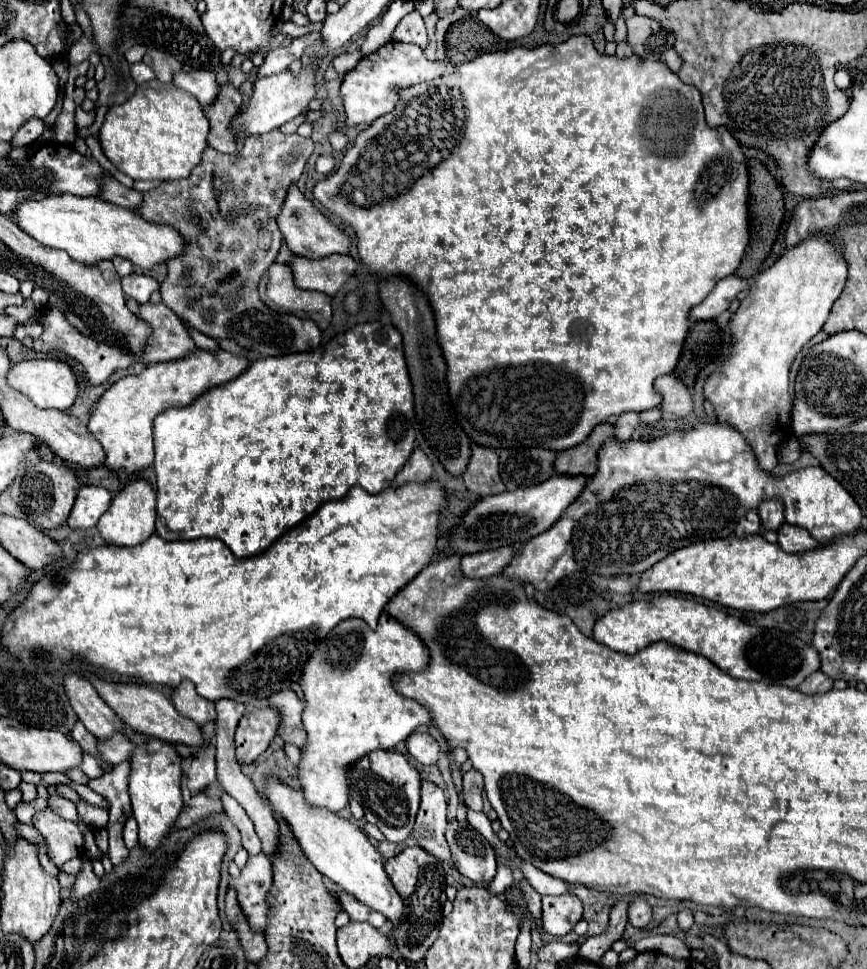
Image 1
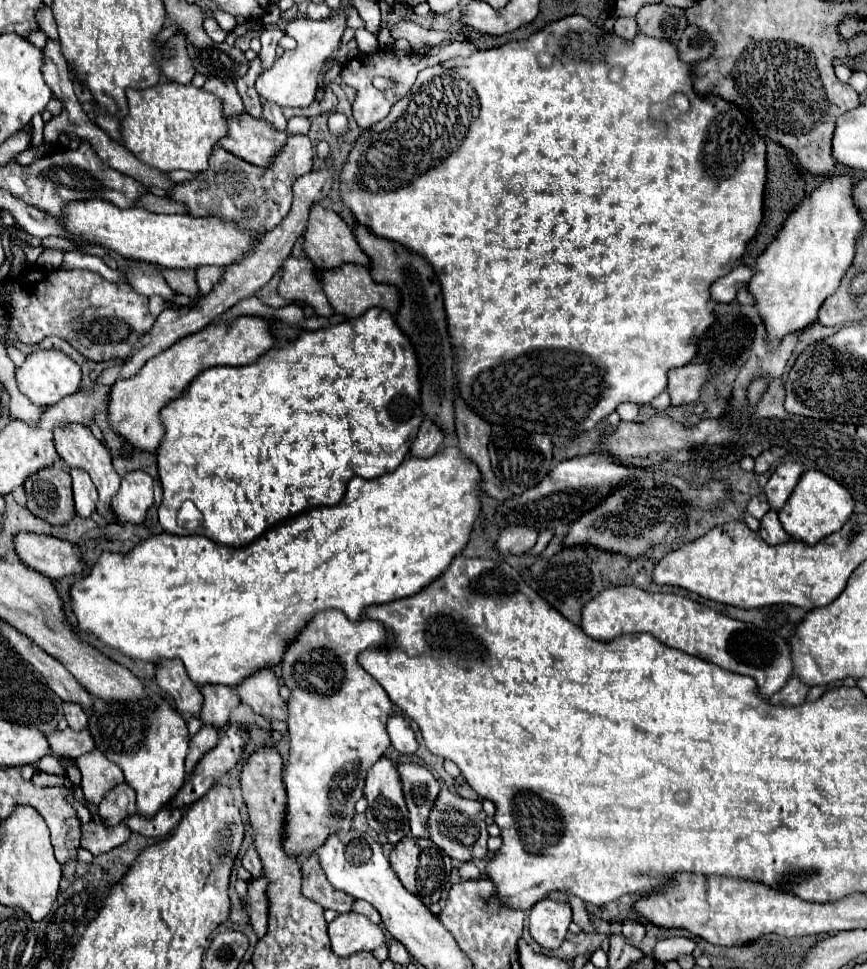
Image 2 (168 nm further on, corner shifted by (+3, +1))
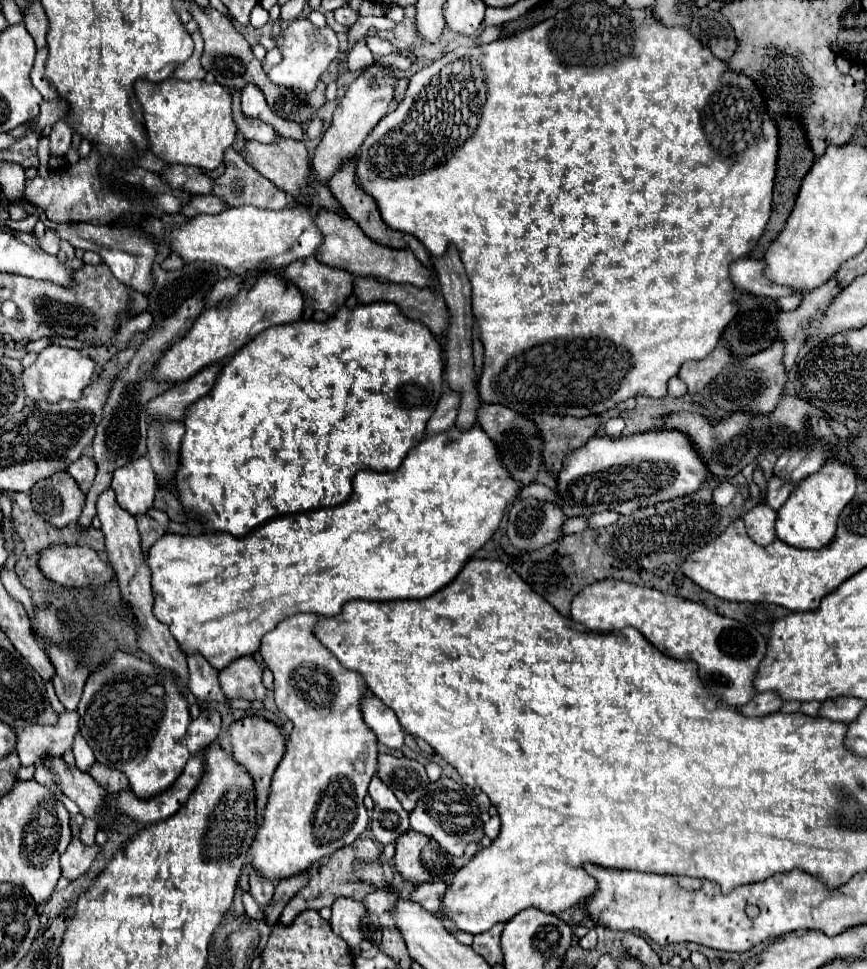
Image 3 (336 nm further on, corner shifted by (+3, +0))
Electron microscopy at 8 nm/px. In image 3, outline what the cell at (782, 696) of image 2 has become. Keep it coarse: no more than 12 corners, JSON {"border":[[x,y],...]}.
{"border":[[776,693],[756,695],[738,711],[746,717],[764,717],[780,711]]}

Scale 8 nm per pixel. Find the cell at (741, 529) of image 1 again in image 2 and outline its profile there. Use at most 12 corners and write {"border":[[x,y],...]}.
{"border":[[758,494],[748,502],[746,514],[762,520],[770,506],[766,496]]}

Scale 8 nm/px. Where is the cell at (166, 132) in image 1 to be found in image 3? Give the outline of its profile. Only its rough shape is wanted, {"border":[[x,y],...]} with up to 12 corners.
{"border":[[138,79],[154,155],[214,171],[232,97],[204,79]]}

